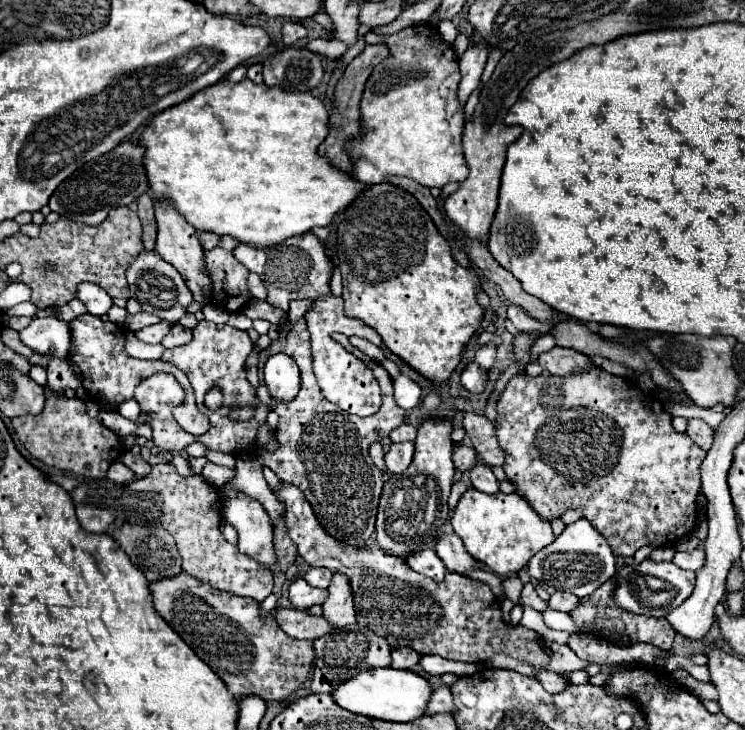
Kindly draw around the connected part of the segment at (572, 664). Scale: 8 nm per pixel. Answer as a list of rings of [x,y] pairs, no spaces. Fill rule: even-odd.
[[[540,635],[540,643],[548,655],[550,655],[550,663],[546,670],[550,672],[565,673],[577,670],[586,669],[589,665],[587,661],[581,660],[568,647],[568,645],[560,645],[558,643],[549,641],[544,636]]]

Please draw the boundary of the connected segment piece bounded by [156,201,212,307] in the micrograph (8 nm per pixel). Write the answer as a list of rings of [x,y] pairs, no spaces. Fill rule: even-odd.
[[[156,201],[156,221],[158,221],[158,239],[156,239],[158,255],[178,269],[186,287],[192,291],[194,301],[200,303],[202,307],[208,305],[212,299],[212,293],[210,293],[212,279],[206,271],[204,249],[196,237],[196,229],[180,213],[174,213],[174,209],[166,209],[166,205],[158,205],[158,201]]]

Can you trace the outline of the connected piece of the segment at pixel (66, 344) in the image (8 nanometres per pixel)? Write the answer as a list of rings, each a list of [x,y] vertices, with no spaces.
[[[34,317],[32,323],[20,331],[20,339],[24,345],[38,353],[54,351],[54,357],[70,357],[72,355],[72,331],[70,325],[58,317]]]

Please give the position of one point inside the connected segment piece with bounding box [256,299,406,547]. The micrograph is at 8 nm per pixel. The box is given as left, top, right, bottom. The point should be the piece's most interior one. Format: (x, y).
(323, 451)

